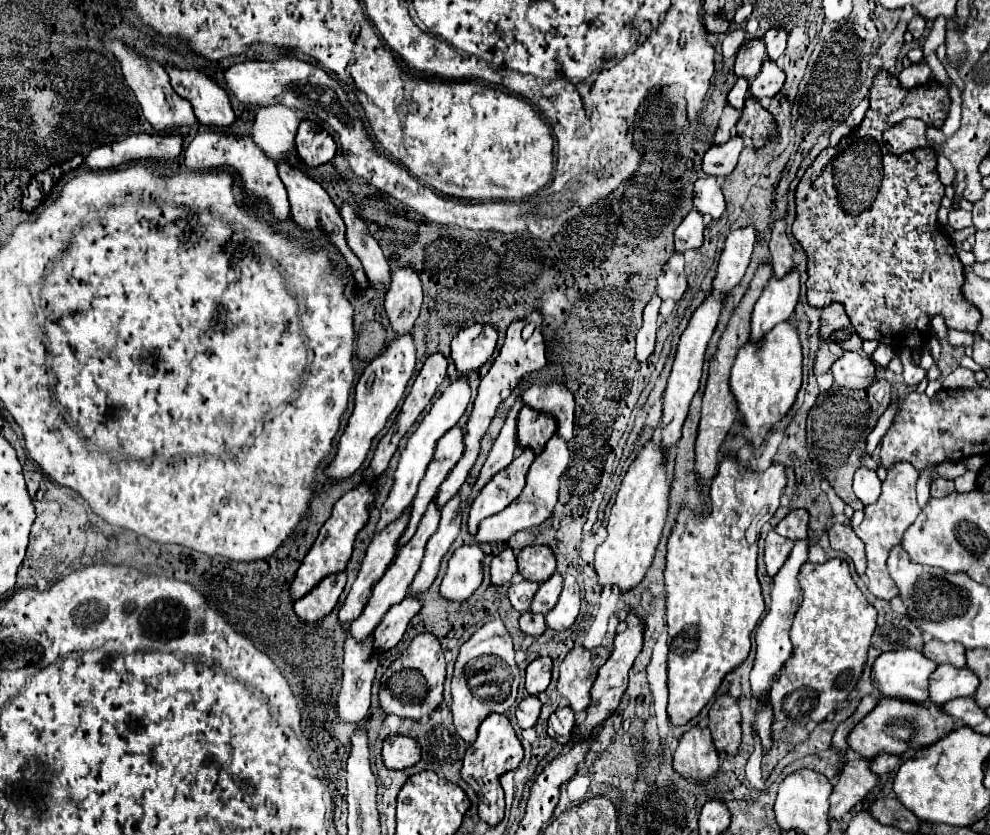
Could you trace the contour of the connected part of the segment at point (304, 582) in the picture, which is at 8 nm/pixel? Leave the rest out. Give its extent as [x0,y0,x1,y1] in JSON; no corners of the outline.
[290,485,374,601]

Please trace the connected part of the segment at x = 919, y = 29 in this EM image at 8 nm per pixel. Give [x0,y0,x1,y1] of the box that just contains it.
[908,13,926,39]

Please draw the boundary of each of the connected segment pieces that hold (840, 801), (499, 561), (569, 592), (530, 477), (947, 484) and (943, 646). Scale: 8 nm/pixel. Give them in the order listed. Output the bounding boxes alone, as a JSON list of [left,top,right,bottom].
[[830,759,880,819],[490,547,518,585],[546,575,580,629],[476,435,570,543],[930,477,954,497],[922,639,966,667]]

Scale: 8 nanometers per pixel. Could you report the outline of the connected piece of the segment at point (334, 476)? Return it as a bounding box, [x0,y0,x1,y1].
[326,335,416,481]

